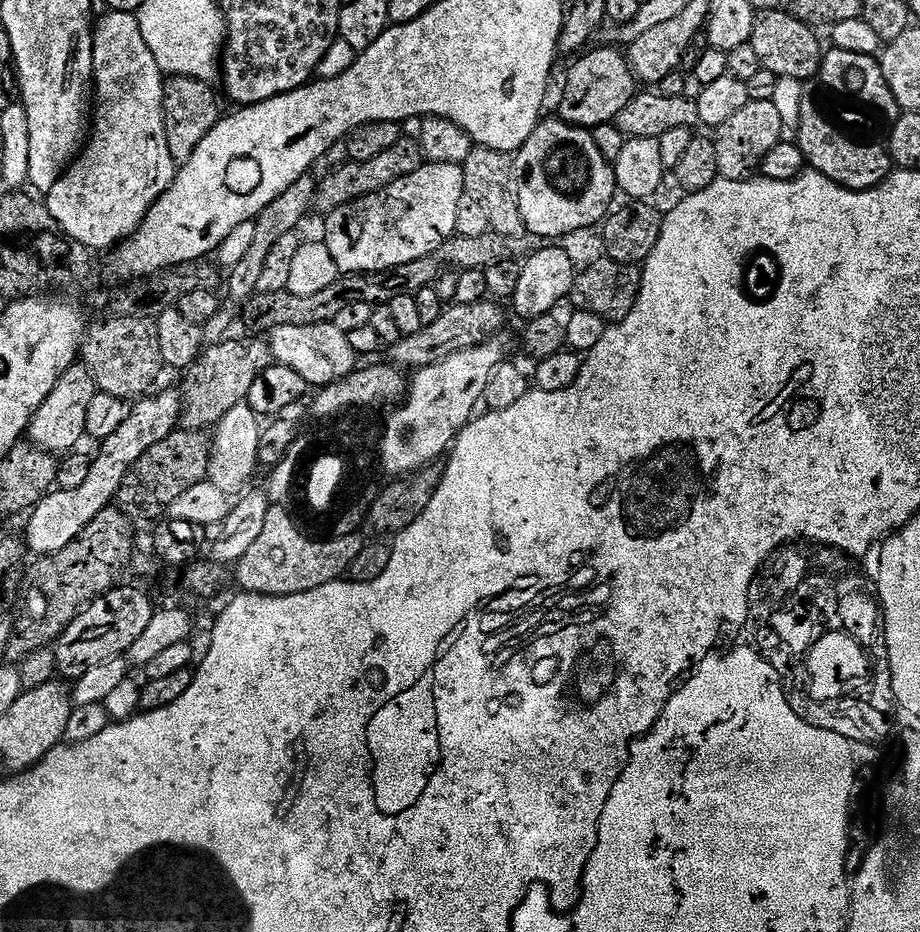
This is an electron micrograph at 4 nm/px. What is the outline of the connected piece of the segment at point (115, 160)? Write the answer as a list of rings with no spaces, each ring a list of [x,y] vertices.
[[[105,11],[104,15],[95,21],[92,40],[94,120],[96,116],[96,125],[94,125],[94,123],[91,125],[90,139],[83,145],[79,155],[65,168],[64,175],[59,182],[46,194],[46,203],[50,214],[54,214],[58,226],[63,230],[64,235],[67,236],[69,240],[77,240],[82,244],[88,245],[89,249],[92,250],[97,250],[96,248],[109,248],[109,250],[112,250],[123,244],[128,237],[136,233],[138,226],[146,218],[146,214],[154,206],[156,199],[174,182],[178,171],[178,161],[170,154],[170,146],[166,142],[166,130],[164,129],[164,85],[166,83],[166,77],[164,73],[160,71],[158,62],[154,62],[154,54],[150,54],[150,46],[146,46],[146,38],[142,38],[139,19],[131,12]]]

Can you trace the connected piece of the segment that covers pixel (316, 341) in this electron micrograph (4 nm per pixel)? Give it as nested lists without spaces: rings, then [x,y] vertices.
[[[335,323],[319,326],[282,326],[270,333],[272,359],[282,366],[290,366],[306,378],[309,386],[332,384],[343,380],[357,367],[358,357],[350,346],[348,333],[338,330]]]

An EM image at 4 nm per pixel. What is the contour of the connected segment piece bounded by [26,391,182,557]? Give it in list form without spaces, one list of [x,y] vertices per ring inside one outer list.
[[[160,392],[157,396],[152,395],[137,399],[131,405],[126,422],[122,422],[122,426],[118,426],[118,430],[114,430],[114,434],[110,434],[110,438],[106,438],[99,445],[100,453],[92,460],[90,475],[86,477],[86,482],[82,482],[82,486],[78,486],[78,490],[53,490],[31,509],[27,517],[28,536],[26,535],[26,548],[29,553],[34,552],[37,557],[53,555],[69,545],[102,510],[109,508],[115,501],[124,475],[132,469],[132,464],[138,462],[138,458],[142,458],[142,454],[150,450],[150,446],[158,446],[158,442],[177,431],[181,393]]]

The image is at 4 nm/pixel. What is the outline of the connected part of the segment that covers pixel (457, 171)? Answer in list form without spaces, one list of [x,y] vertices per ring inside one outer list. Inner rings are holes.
[[[428,162],[408,176],[398,178],[390,186],[327,213],[328,225],[324,228],[322,240],[327,244],[330,254],[334,254],[334,262],[344,274],[381,272],[402,266],[406,262],[414,262],[414,258],[436,252],[442,242],[456,235],[458,202],[462,202],[465,194],[464,169],[461,165]]]

